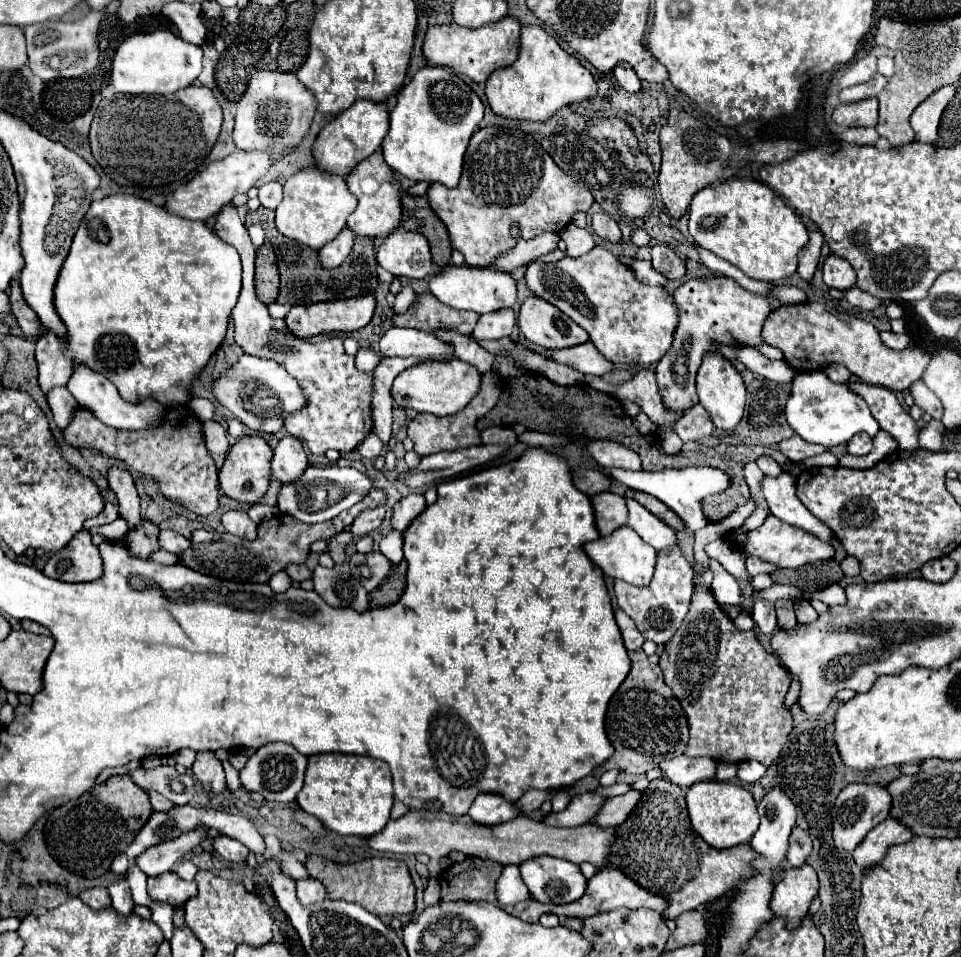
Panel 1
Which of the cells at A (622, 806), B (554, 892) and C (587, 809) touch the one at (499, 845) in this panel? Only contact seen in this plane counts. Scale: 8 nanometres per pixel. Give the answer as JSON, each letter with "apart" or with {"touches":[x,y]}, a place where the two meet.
{"A":{"touches":[600,826]},"B":{"touches":[550,856]},"C":{"touches":[561,826]}}

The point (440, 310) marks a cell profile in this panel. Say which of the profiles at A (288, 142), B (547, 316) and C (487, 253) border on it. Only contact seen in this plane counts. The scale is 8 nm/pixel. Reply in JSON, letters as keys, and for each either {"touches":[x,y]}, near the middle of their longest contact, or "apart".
{"A":"apart","B":"apart","C":"apart"}

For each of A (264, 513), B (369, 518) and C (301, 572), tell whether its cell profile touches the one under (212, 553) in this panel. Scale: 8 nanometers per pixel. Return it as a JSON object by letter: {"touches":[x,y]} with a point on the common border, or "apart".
{"A":{"touches":[269,518]},"B":{"touches":[364,509]},"C":{"touches":[294,563]}}

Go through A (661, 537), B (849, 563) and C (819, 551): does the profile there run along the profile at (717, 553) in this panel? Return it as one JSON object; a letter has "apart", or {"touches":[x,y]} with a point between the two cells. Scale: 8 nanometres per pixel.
{"A":"apart","B":"apart","C":{"touches":[741,556]}}

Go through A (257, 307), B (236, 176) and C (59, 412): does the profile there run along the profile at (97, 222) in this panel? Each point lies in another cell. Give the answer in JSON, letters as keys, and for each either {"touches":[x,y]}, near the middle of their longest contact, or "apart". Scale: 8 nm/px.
{"A":{"touches":[241,266]},"B":{"touches":[181,216]},"C":{"touches":[56,387]}}

